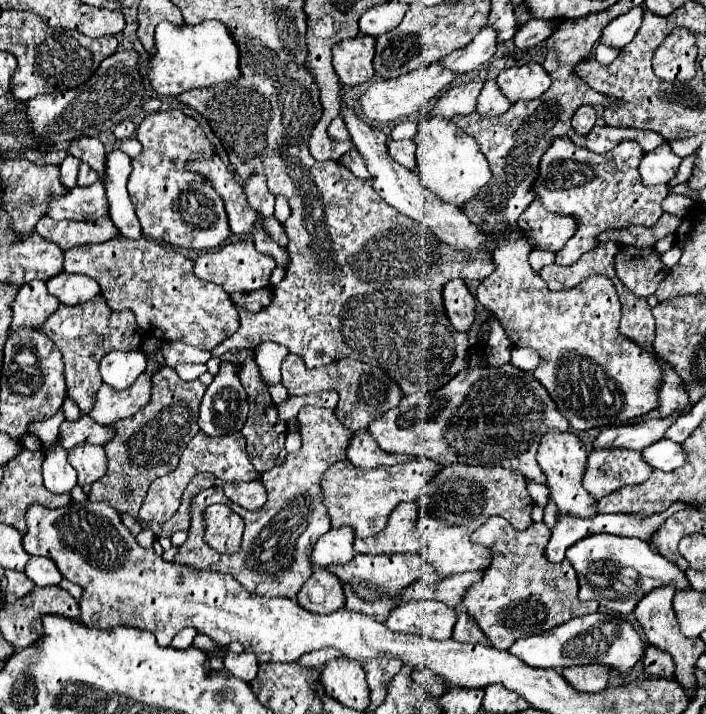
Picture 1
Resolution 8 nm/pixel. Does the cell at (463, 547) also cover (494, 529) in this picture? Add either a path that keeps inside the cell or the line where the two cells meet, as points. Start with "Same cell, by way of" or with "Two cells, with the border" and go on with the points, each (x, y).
Two cells, with the border (489, 565), (491, 561), (489, 550), (485, 546), (475, 544), (470, 539), (471, 534), (494, 515), (501, 515), (511, 523), (513, 528), (522, 530)

